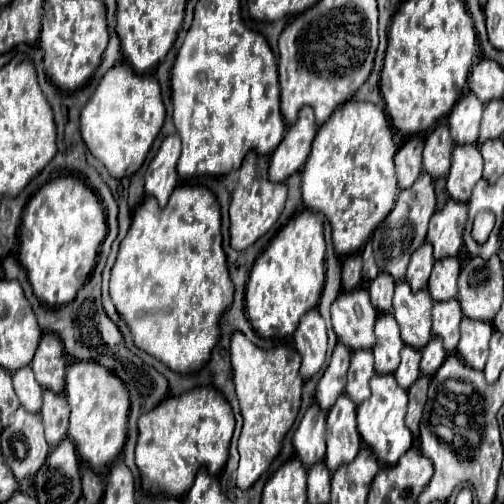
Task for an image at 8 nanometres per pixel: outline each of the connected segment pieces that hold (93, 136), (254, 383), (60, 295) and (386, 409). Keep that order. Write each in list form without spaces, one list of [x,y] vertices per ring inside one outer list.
[[[116,64],[102,76],[94,94],[90,96],[88,104],[82,110],[82,116],[80,116],[82,140],[86,142],[92,156],[98,158],[106,166],[110,176],[114,176],[114,178],[132,176],[142,166],[154,138],[158,136],[158,132],[164,124],[164,114],[166,112],[164,112],[164,102],[162,102],[162,96],[160,96],[160,86],[154,80],[154,76],[148,76],[148,74],[140,76],[130,66]]]
[[[240,330],[232,332],[230,336],[230,358],[236,394],[244,416],[244,426],[238,440],[240,466],[236,472],[236,484],[240,488],[250,488],[280,452],[282,438],[292,428],[300,410],[304,380],[298,372],[300,356],[294,348],[276,346],[272,350],[262,350],[254,346]]]
[[[58,176],[46,182],[22,212],[18,252],[18,260],[26,268],[38,300],[46,306],[60,306],[74,300],[96,264],[104,236],[104,208],[82,180],[74,176]]]
[[[374,374],[370,380],[370,398],[358,406],[358,432],[374,450],[380,464],[396,464],[398,458],[412,446],[412,432],[404,424],[408,394],[396,384],[394,374]]]

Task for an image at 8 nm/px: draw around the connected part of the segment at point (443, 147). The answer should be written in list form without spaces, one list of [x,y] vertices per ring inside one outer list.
[[[438,124],[426,138],[426,146],[422,152],[422,164],[424,170],[432,176],[446,176],[450,170],[450,156],[452,156],[452,148],[454,148],[454,140],[450,138],[448,126],[446,124]]]

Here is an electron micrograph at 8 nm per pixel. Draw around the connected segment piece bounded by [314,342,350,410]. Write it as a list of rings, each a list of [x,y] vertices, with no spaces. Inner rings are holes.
[[[338,342],[332,356],[330,356],[330,364],[328,364],[326,372],[322,374],[322,378],[318,382],[318,388],[316,388],[314,398],[320,404],[320,408],[330,410],[334,400],[344,392],[348,362],[350,362],[350,350],[344,344]]]

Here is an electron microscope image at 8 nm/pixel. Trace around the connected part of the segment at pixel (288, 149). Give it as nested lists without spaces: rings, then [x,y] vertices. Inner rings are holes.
[[[306,106],[300,110],[298,120],[286,130],[284,140],[272,152],[272,160],[270,160],[272,182],[284,182],[288,176],[292,176],[304,166],[314,136],[316,136],[314,112],[310,106]]]

